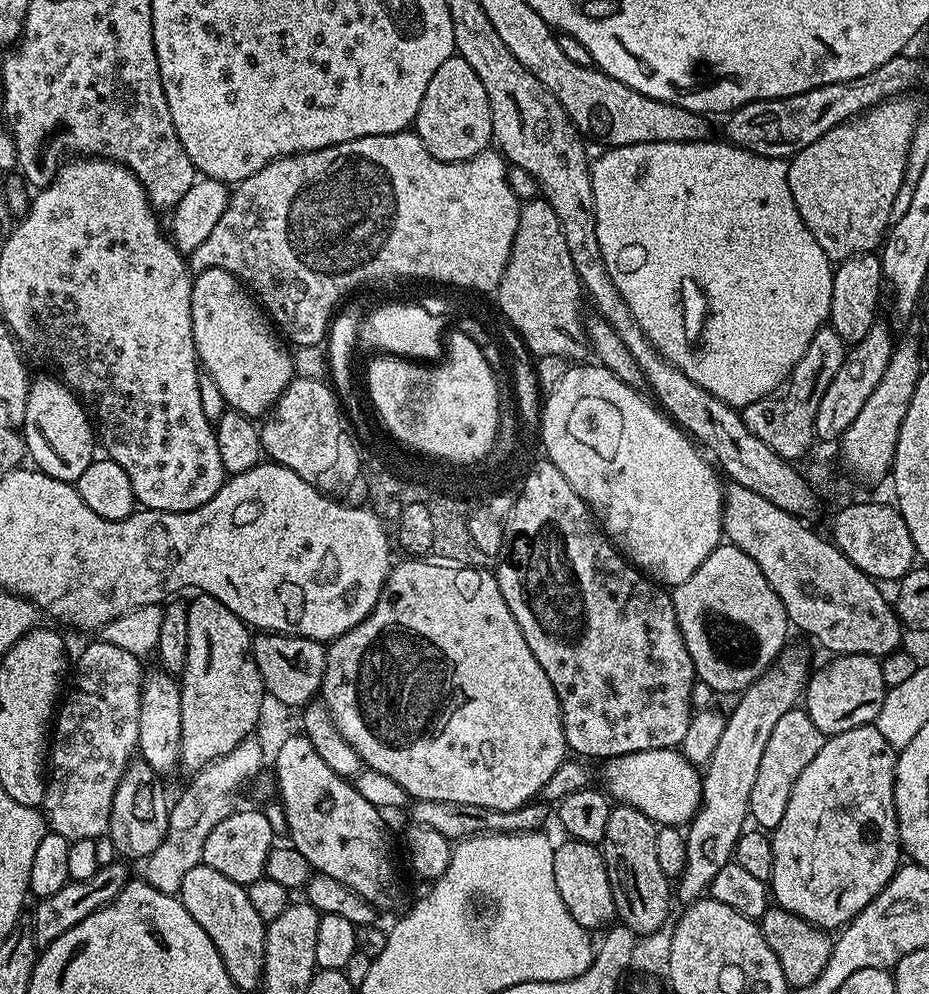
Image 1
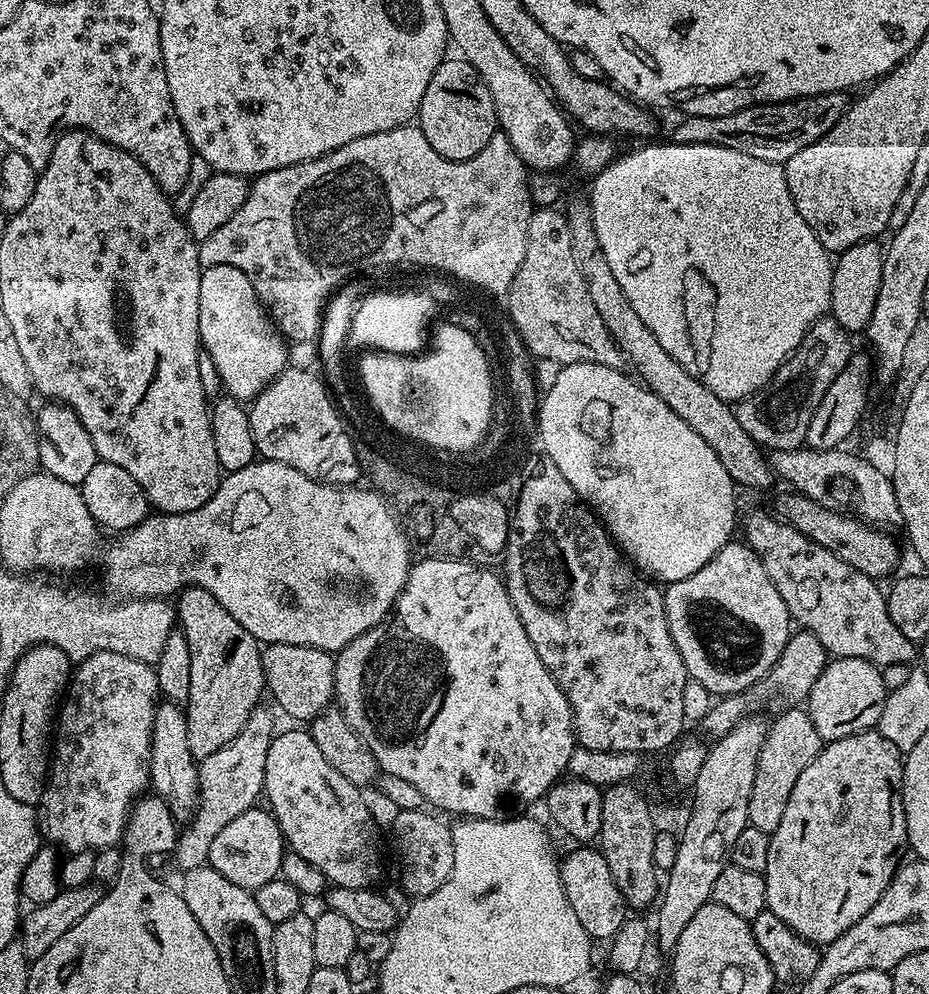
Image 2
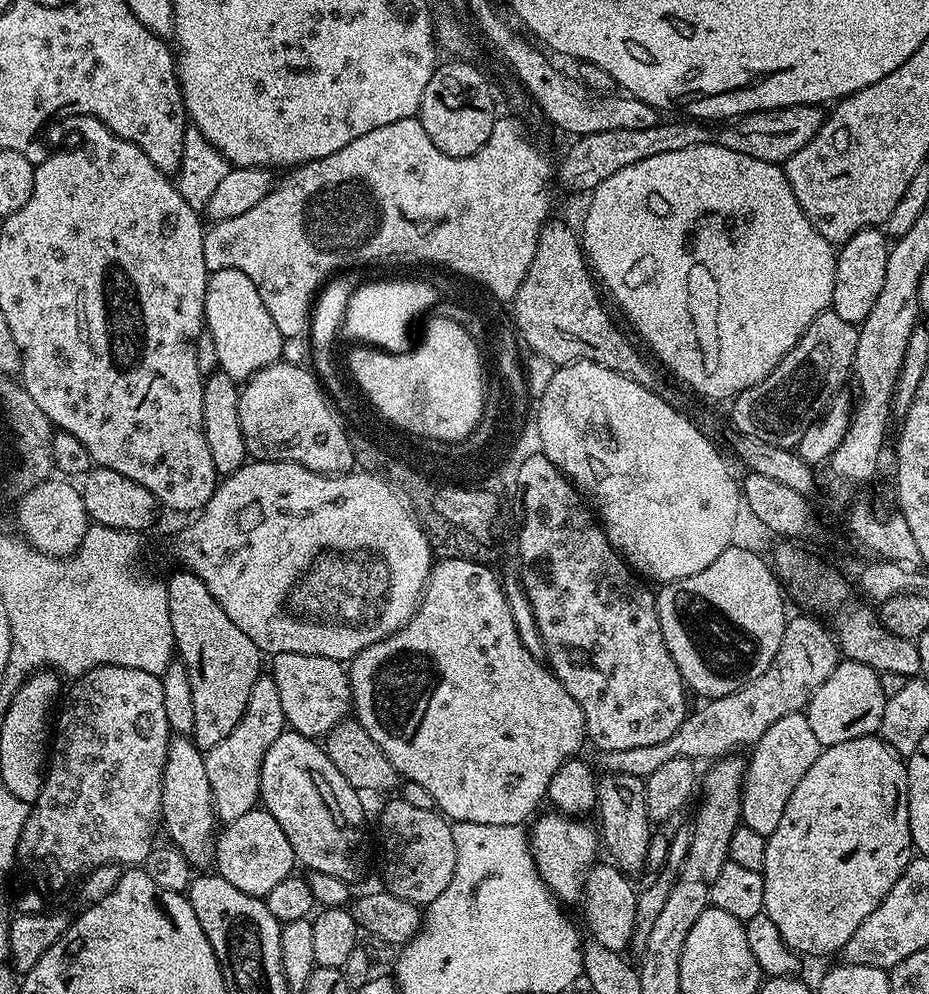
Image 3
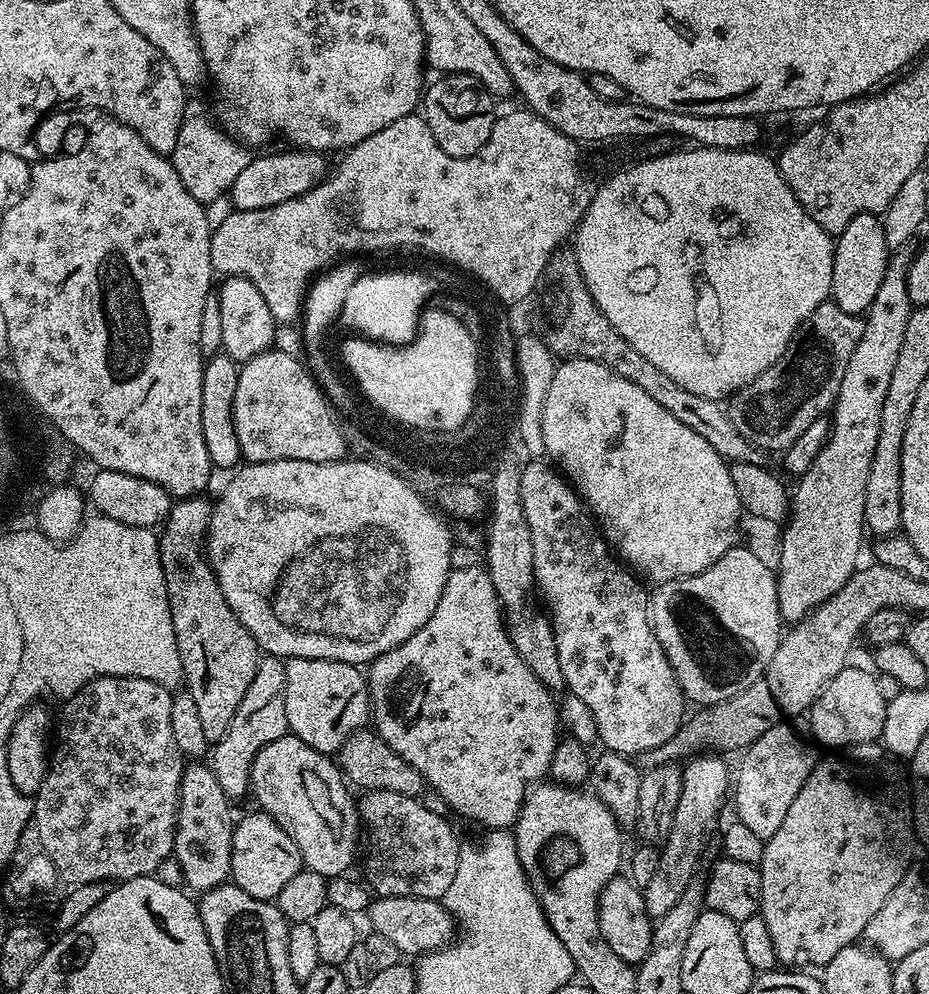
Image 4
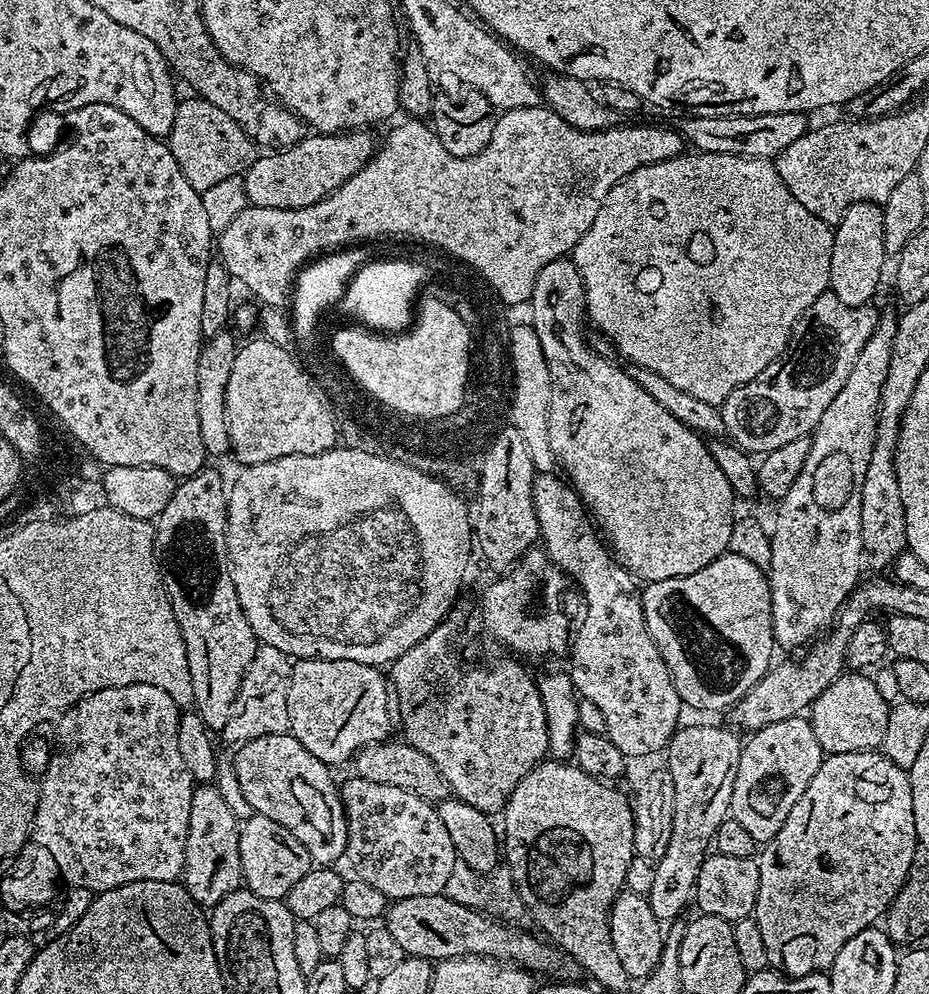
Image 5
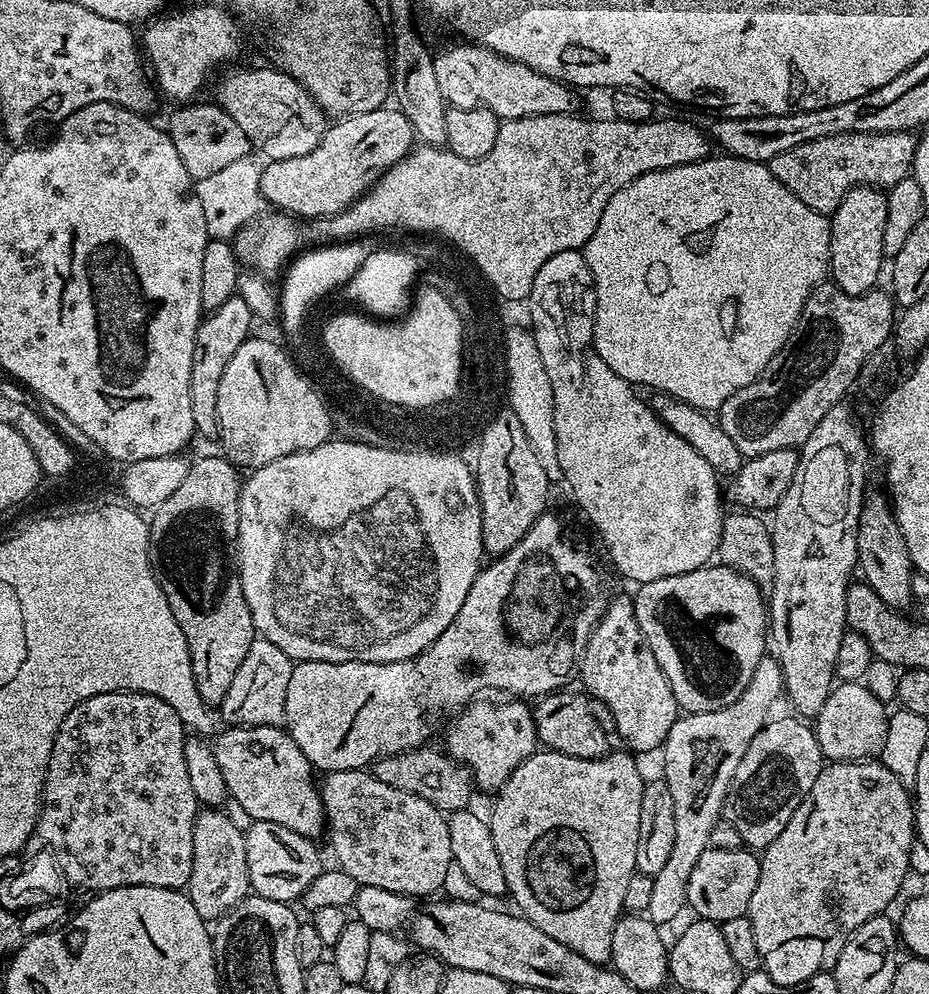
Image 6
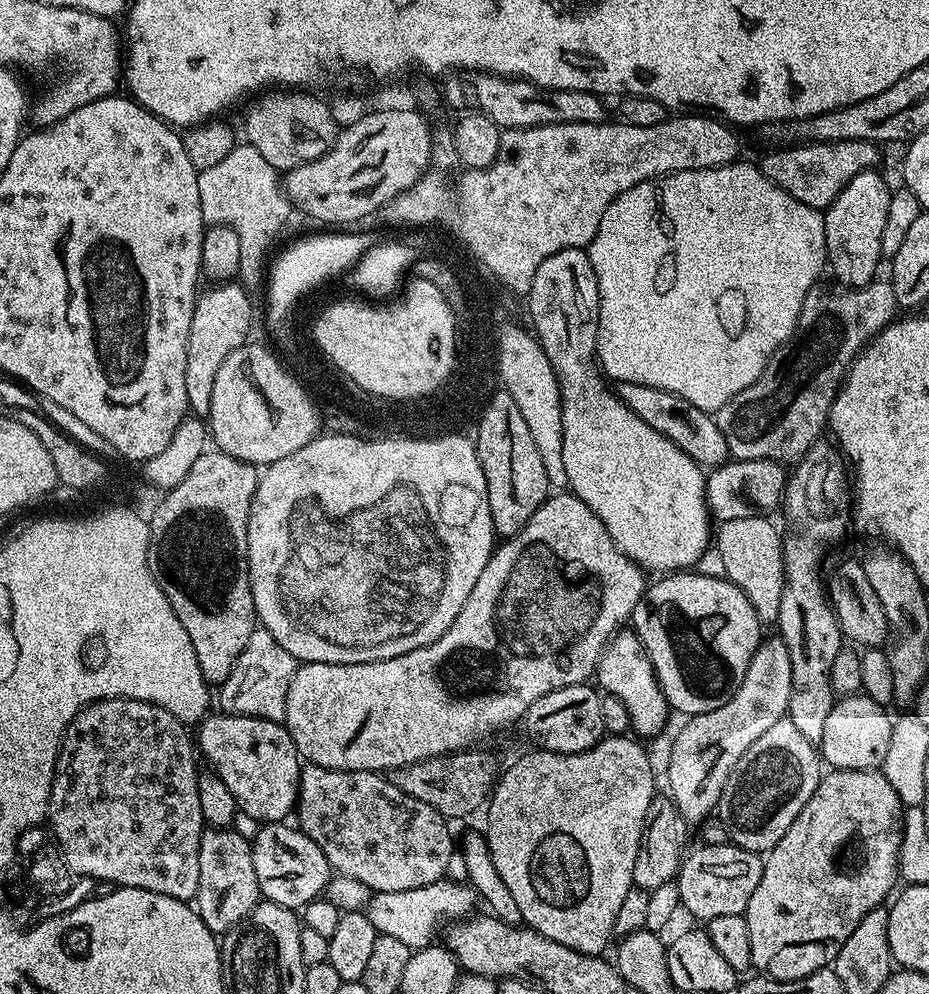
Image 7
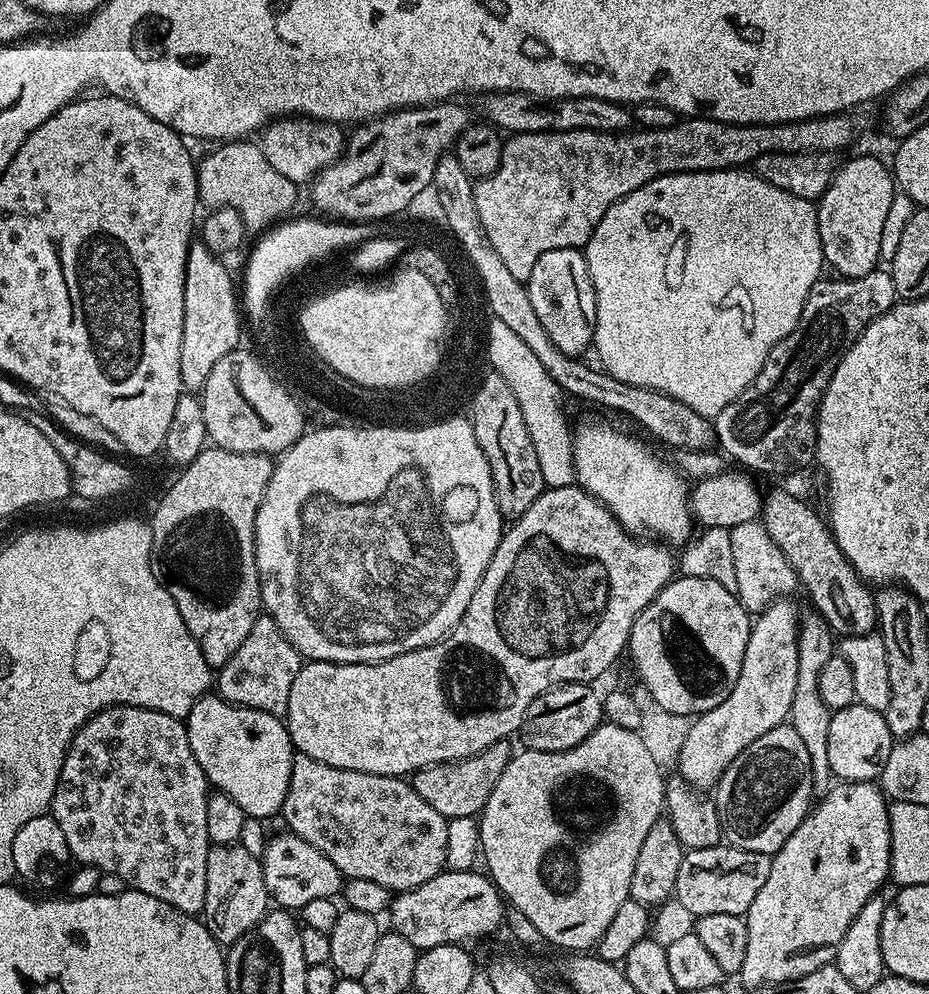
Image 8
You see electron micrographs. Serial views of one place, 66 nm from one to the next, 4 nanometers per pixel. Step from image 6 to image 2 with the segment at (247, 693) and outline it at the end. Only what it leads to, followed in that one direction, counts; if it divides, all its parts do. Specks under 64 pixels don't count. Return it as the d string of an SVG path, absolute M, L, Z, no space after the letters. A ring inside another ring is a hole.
M258 706L250 714L246 726L222 750L203 757L199 761L200 769L200 802L196 805L196 815L187 821L188 828L179 833L174 845L176 864L179 871L185 873L191 868L202 868L207 865L210 846L214 837L225 828L238 814L257 807L264 790L266 778L266 754L272 745L272 738L277 731L270 713L264 706Z

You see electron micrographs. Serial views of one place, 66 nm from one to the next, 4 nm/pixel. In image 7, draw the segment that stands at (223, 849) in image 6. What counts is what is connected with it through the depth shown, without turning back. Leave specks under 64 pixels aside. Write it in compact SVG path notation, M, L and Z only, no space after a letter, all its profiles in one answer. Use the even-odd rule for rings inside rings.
M205 827L198 846L198 890L194 907L202 922L206 922L208 929L217 934L226 933L235 924L241 924L250 914L250 910L254 910L254 906L262 899L258 874L254 874L254 858L249 837L247 835L244 837L242 833L236 831L232 828Z

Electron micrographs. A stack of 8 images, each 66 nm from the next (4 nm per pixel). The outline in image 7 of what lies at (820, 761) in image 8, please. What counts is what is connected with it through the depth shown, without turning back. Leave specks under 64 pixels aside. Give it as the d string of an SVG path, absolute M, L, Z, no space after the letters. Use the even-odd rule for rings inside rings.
M817 442L795 465L796 473L789 475L784 489L782 512L788 515L792 523L792 536L783 537L785 584L782 590L781 605L774 623L780 628L778 638L786 646L790 654L790 702L786 718L794 722L794 726L811 744L819 745L822 729L826 726L826 717L834 703L834 693L830 686L830 666L834 666L834 658L838 658L838 650L842 646L840 627L836 615L826 595L826 580L820 576L820 563L831 544L836 544L850 532L850 468L842 459L842 453L835 443Z

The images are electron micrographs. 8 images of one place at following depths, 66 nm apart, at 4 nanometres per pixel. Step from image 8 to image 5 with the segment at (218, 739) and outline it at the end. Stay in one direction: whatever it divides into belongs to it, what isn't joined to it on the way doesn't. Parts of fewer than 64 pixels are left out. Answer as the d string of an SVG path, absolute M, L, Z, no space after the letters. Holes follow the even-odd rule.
M288 732L245 740L237 748L240 749L232 768L251 811L286 826L286 830L306 846L313 865L335 865L348 845L348 827L338 780L332 777L333 769L314 758L314 754Z

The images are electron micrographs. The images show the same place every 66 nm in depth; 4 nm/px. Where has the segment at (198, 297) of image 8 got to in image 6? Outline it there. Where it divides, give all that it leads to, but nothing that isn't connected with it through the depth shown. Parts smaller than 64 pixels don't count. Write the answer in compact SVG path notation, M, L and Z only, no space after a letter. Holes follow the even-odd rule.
M238 295L222 302L222 306L211 309L200 321L194 346L194 366L190 366L190 407L194 413L194 426L201 437L219 437L218 386L222 383L222 374L230 358L234 358L238 346L249 339L253 328L250 306L246 306L246 302L242 302Z

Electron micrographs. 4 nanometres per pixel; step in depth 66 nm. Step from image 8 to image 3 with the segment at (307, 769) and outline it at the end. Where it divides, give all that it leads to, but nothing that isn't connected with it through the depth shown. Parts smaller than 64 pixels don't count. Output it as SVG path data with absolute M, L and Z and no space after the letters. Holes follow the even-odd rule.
M393 798L380 816L380 844L384 847L384 884L390 894L411 904L427 906L454 878L455 846L452 824L439 811L421 810Z

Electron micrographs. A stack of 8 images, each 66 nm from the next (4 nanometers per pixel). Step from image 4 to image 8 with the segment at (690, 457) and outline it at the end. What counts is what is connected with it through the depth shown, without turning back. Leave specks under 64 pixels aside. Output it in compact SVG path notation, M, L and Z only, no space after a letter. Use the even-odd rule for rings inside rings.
M578 248L546 250L546 254L534 262L534 270L530 270L526 285L530 303L550 341L564 355L583 357L583 352L587 348L589 351L592 344L596 325L594 282L590 282L590 270L586 266L583 251ZM588 420L575 425L572 433L574 470L576 484L589 492L598 502L605 504L614 518L631 535L637 538L651 538L669 546L684 546L694 536L694 521L690 507L690 484L671 463L659 460L642 441L628 432L619 432L612 424L600 420Z

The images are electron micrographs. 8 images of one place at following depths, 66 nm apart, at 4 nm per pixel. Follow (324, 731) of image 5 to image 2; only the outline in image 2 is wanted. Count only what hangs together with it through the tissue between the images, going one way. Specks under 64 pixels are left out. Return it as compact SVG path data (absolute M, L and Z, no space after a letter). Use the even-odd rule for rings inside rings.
M269 644L261 651L264 686L267 695L276 699L276 704L288 716L310 722L333 703L336 687L333 653L323 652L310 646Z

